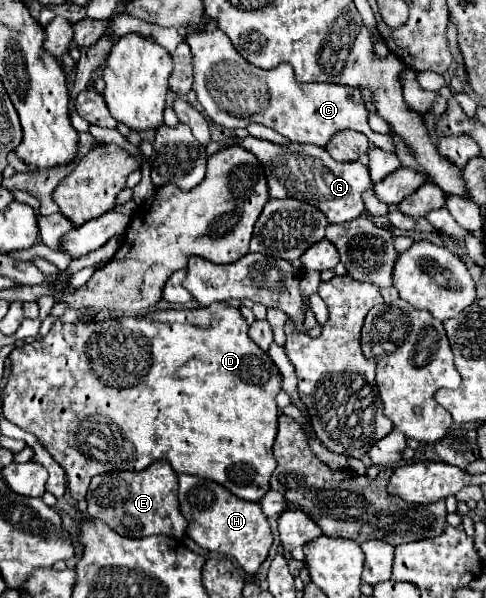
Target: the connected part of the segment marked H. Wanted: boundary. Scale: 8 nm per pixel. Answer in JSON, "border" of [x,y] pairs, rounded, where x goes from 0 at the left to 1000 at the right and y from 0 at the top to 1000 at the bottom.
{"border":[[[387,793],[366,796],[366,809],[370,856],[387,870],[383,893],[420,920],[473,930],[502,950],[502,957],[523,960],[531,946],[547,936],[551,920],[560,913],[560,886],[535,853],[535,843],[486,833],[461,813],[436,803],[416,803]]]}

